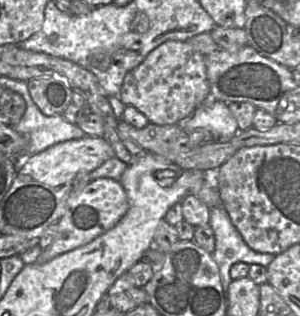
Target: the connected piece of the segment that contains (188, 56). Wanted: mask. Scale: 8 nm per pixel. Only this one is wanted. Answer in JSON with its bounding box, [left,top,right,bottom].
[119,41,210,125]

